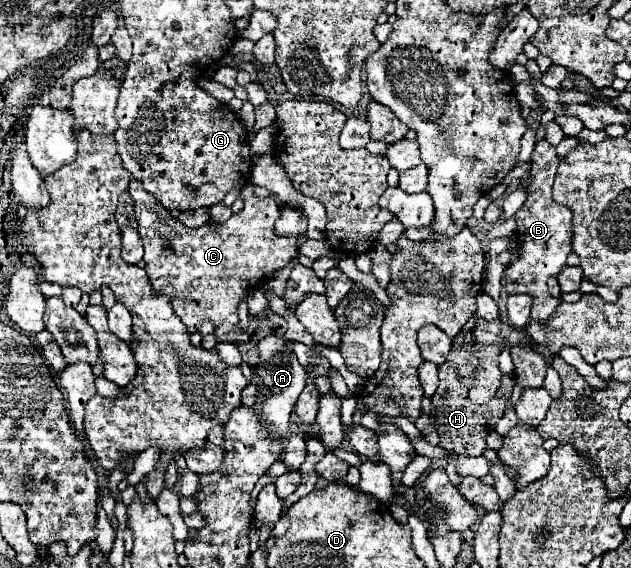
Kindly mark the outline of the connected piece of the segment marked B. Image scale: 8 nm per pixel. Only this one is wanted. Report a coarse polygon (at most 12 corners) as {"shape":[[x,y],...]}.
{"shape":[[534,145],[506,291],[532,295],[534,321],[558,299],[546,281],[572,253],[572,213],[552,199],[560,157]]}

